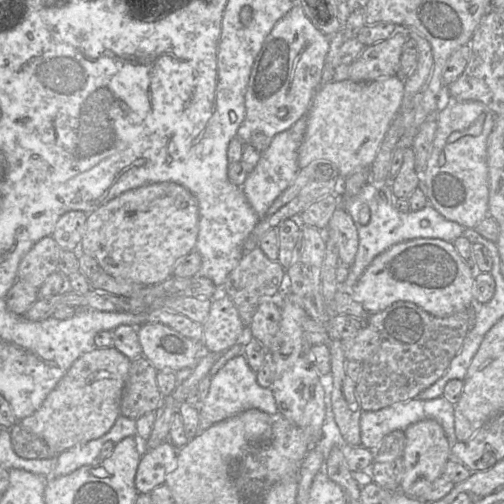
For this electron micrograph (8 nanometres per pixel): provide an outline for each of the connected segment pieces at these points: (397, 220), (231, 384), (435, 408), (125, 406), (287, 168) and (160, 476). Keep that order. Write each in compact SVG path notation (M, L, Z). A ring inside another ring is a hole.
M371 175L369 182L353 197L342 199L339 195L340 205L349 213L358 231L359 245L354 262L349 267L348 276L344 282L338 282L338 291L351 294L351 289L357 283L365 269L379 254L391 246L416 238L438 238L444 241L453 242L462 236L464 227L457 222L444 218L433 206L427 204L418 211L401 212L393 204L394 195L389 183L383 183L382 188L375 188ZM366 205L370 209L370 220L367 224L359 222L359 210Z
M244 354L237 355L229 360L214 376L208 395L199 410L199 426L197 435L204 432L210 426L233 417L249 409L256 408L271 416L280 416L271 389L261 387L254 372L247 363Z
M442 396L429 400L421 400L415 397L377 411L362 411L360 417L361 446L374 451L385 435L394 430L404 432L409 425L424 419L433 419L442 426L450 446L458 441L454 429L454 405Z
M143 355L131 360L120 403L121 416L136 420L155 412L162 398L156 380L157 373Z
M307 116L301 117L289 129L274 136L269 147L260 153L260 160L247 175L243 191L259 218L262 218L276 198L294 181L300 170L298 148L302 143L307 127Z
M167 439L141 456L135 476L138 493L150 494L154 488L165 483L166 474L174 469L178 450Z

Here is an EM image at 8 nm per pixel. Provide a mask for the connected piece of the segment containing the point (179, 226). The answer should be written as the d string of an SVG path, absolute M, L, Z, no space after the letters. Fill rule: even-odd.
M153 183L126 191L89 213L86 230L78 250L95 258L107 274L150 286L172 276L176 264L195 249L198 232L199 206L196 197L178 183Z

